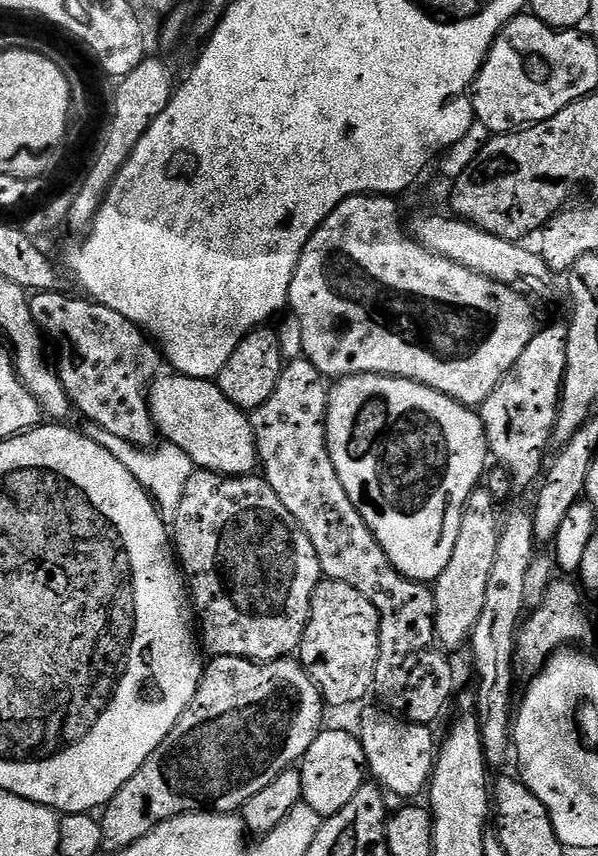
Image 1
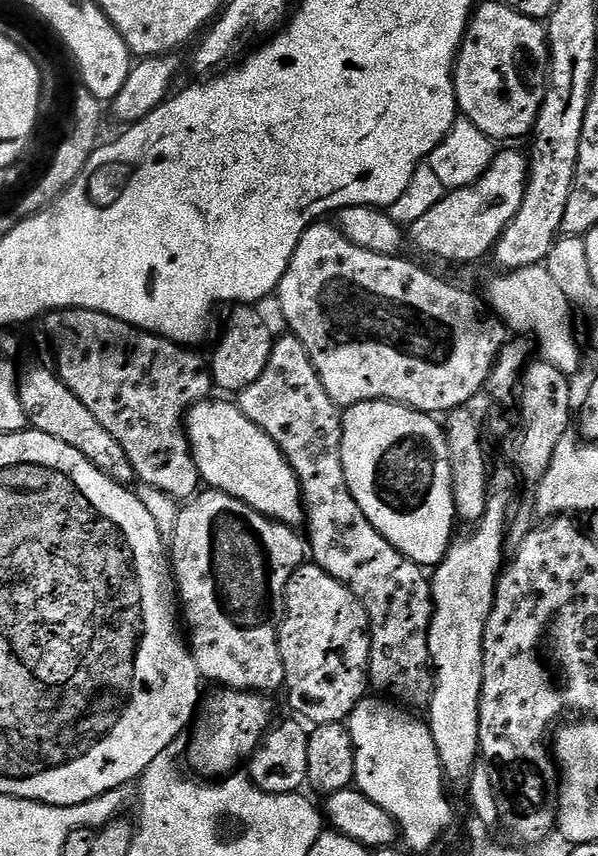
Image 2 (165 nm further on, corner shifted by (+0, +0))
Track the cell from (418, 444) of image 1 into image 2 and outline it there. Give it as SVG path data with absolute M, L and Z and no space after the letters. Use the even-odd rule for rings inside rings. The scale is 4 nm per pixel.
M367 400L347 409L343 417L342 470L362 514L366 514L370 523L406 558L421 566L441 564L454 543L452 527L458 524L450 450L443 423L435 415L392 400Z

